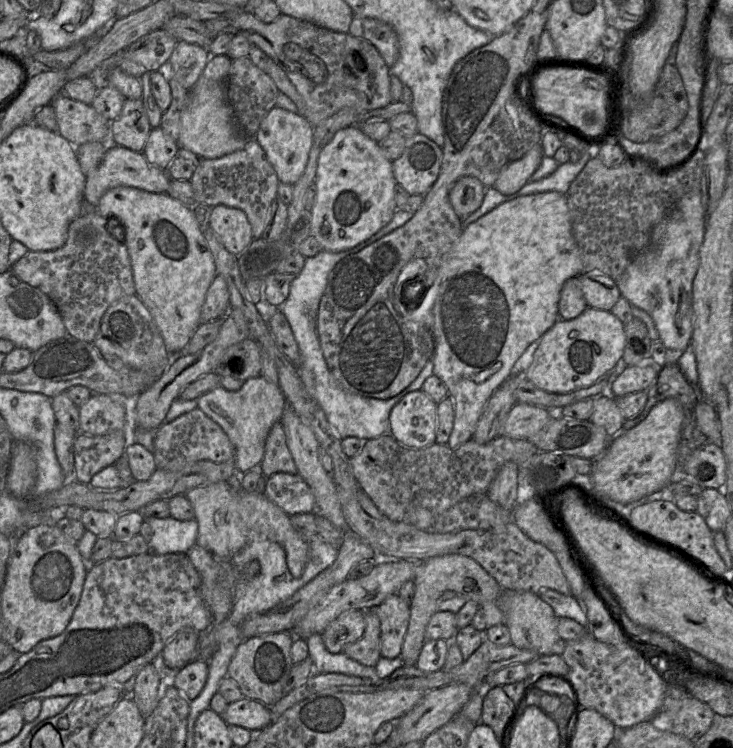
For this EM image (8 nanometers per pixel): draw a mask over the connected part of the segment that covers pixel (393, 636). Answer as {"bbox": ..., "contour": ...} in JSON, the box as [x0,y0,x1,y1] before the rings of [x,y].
{"bbox":[374,593,410,659],"contour":[[[397,593],[388,596],[374,611],[381,624],[381,656],[388,659],[400,656],[410,621],[410,606]]]}

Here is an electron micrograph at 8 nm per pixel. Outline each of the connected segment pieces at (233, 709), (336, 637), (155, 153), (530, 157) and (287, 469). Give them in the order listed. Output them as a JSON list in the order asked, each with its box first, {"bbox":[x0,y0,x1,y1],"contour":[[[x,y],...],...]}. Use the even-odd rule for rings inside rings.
[{"bbox":[220,698,274,732],"contour":[[[248,698],[229,703],[220,716],[228,725],[244,727],[251,732],[259,732],[274,721],[269,707]]]},{"bbox":[321,610,365,654],"contour":[[[350,610],[340,614],[330,622],[321,633],[325,647],[332,654],[359,640],[365,631],[365,613],[362,610]]]},{"bbox":[142,127,180,170],"contour":[[[161,127],[152,128],[142,151],[149,163],[167,170],[180,149],[178,142],[166,134]]]},{"bbox":[493,144,543,195],"contour":[[[536,144],[524,156],[509,163],[501,171],[493,187],[503,195],[516,193],[530,181],[543,157],[541,144]]]},{"bbox":[259,422,298,479],"contour":[[[280,422],[274,424],[269,431],[259,469],[266,479],[276,473],[298,474]]]}]

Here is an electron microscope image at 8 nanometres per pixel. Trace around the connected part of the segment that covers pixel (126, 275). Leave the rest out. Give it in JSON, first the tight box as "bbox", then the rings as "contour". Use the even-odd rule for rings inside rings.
{"bbox":[11,210,136,343],"contour":[[[97,210],[84,211],[68,227],[65,244],[52,251],[29,251],[11,270],[21,281],[39,289],[55,304],[67,333],[81,341],[92,343],[106,310],[124,296],[136,294],[125,231],[117,218],[104,217]]]}

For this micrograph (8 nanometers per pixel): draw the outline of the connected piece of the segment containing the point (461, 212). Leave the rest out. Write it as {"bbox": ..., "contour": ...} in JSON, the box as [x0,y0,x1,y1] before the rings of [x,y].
{"bbox":[449,176,486,219],"contour":[[[473,176],[460,178],[449,192],[449,200],[455,213],[462,219],[475,212],[483,202],[486,188]]]}

